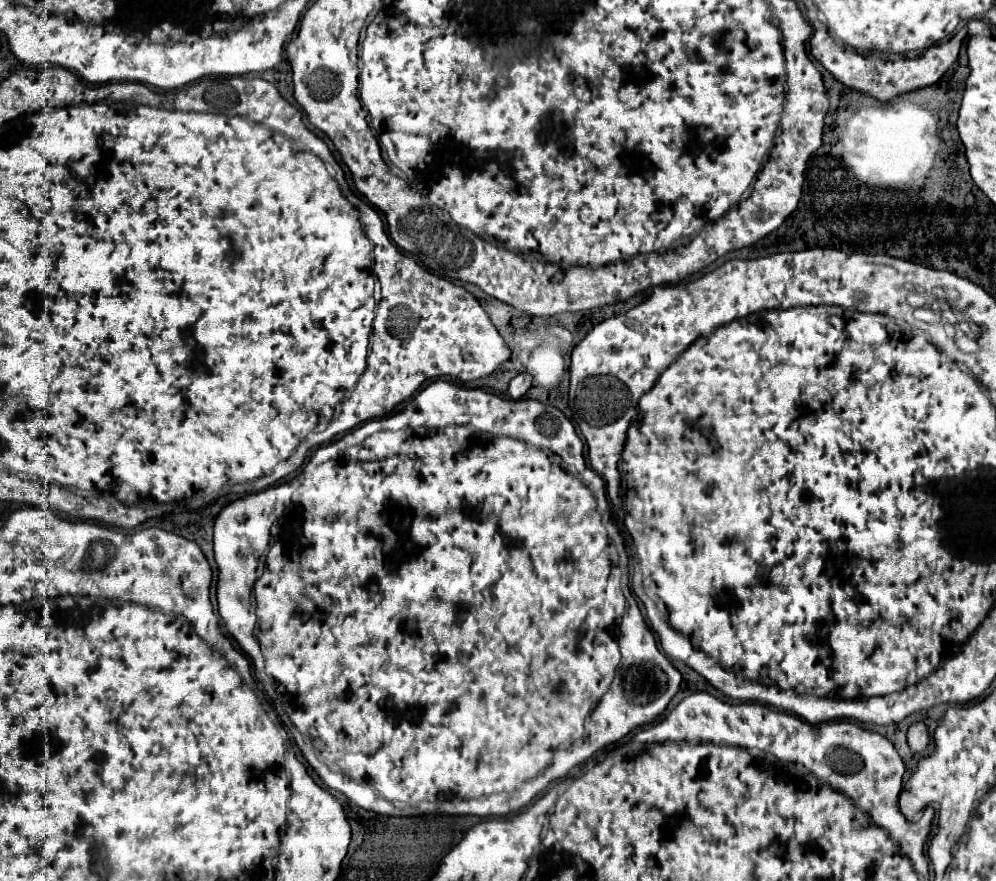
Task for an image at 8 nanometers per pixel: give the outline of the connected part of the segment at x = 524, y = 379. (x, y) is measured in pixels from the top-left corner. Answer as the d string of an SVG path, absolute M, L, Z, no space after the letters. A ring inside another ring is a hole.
M527 372L517 374L511 382L509 382L509 396L513 400L519 400L525 396L525 392L531 388L531 376Z

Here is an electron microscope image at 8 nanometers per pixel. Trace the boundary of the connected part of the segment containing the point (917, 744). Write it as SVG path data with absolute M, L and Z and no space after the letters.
M923 722L911 724L909 732L907 732L907 740L909 740L909 746L913 752L923 752L929 746L929 732L927 732L925 724Z

